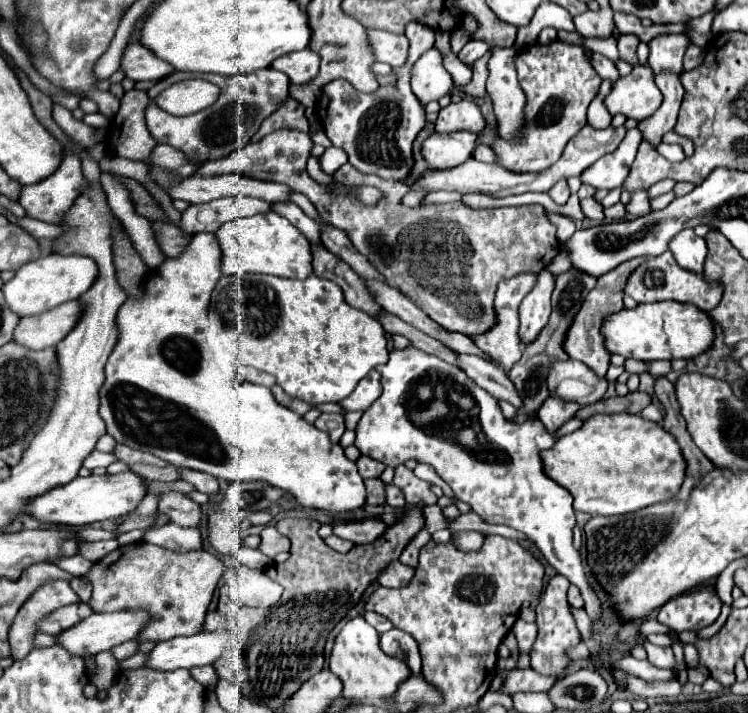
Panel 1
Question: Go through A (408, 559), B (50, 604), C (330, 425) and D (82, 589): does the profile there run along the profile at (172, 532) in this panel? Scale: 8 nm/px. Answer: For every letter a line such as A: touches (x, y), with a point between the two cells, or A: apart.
A: apart
B: apart
C: apart
D: apart

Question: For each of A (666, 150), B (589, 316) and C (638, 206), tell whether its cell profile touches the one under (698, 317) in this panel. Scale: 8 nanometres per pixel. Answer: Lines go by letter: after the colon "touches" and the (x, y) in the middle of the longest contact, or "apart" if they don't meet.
A: apart
B: touches (602, 334)
C: apart

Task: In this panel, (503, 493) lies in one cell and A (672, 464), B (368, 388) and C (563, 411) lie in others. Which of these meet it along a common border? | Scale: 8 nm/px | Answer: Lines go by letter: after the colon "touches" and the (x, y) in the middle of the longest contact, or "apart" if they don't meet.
A: touches (555, 480)
B: touches (381, 386)
C: touches (545, 429)

